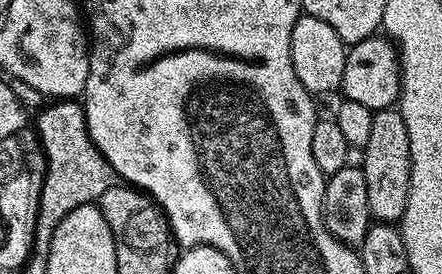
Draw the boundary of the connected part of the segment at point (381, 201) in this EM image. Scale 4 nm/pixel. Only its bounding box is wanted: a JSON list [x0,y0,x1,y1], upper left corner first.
[360,108,410,223]

